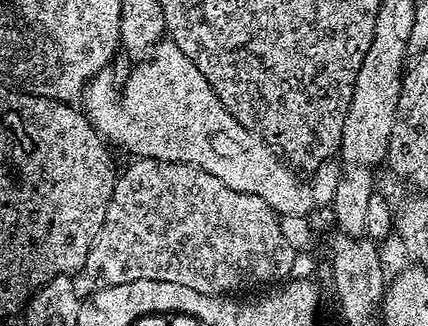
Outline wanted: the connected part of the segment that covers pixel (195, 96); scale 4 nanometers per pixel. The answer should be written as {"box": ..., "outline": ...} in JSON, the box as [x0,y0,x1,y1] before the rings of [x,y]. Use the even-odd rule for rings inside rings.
{"box":[83,39,338,217],"outline":[[[171,39],[161,40],[160,44],[156,46],[155,54],[147,61],[137,64],[135,68],[136,70],[132,73],[132,81],[128,81],[124,85],[124,97],[116,90],[115,83],[108,78],[108,75],[93,77],[88,83],[88,88],[84,91],[83,112],[105,142],[111,143],[113,146],[115,146],[114,144],[121,145],[122,148],[136,153],[132,155],[137,158],[146,157],[166,162],[182,162],[183,165],[192,165],[202,169],[220,179],[231,190],[242,191],[243,194],[258,195],[262,199],[266,199],[268,206],[277,215],[308,217],[315,205],[328,207],[333,204],[338,182],[335,164],[321,165],[319,169],[315,170],[313,177],[316,178],[313,179],[312,185],[300,186],[299,179],[295,177],[297,174],[281,160],[276,150],[271,145],[267,145],[265,141],[260,140],[259,137],[254,136],[249,129],[242,127],[242,123],[238,123],[238,119],[234,119],[234,115],[230,115],[230,111],[226,111],[226,107],[218,99],[218,95],[214,95],[210,83],[206,83],[202,71],[198,71],[198,67],[194,67],[194,63],[190,63],[190,59],[186,59],[186,55],[182,55],[182,51]]]}

